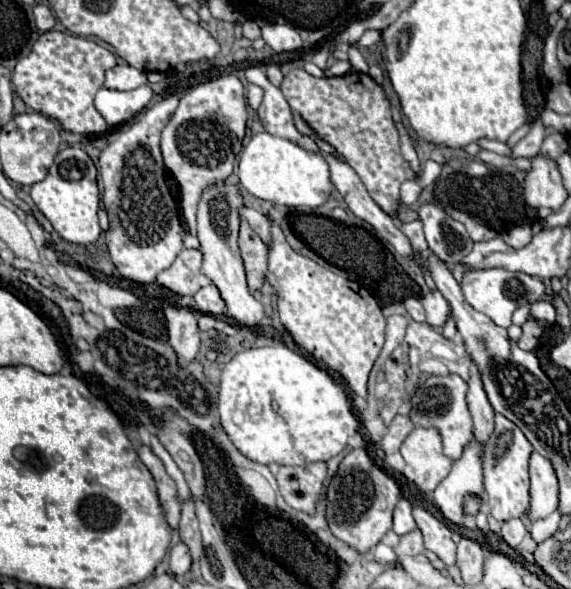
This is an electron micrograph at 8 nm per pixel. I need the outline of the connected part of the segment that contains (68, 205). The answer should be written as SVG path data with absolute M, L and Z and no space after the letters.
M66 147L56 157L44 181L34 183L30 195L36 207L44 213L44 217L54 225L62 239L78 245L94 243L102 229L98 225L98 207L100 207L100 191L96 185L96 167L92 159L80 147Z

